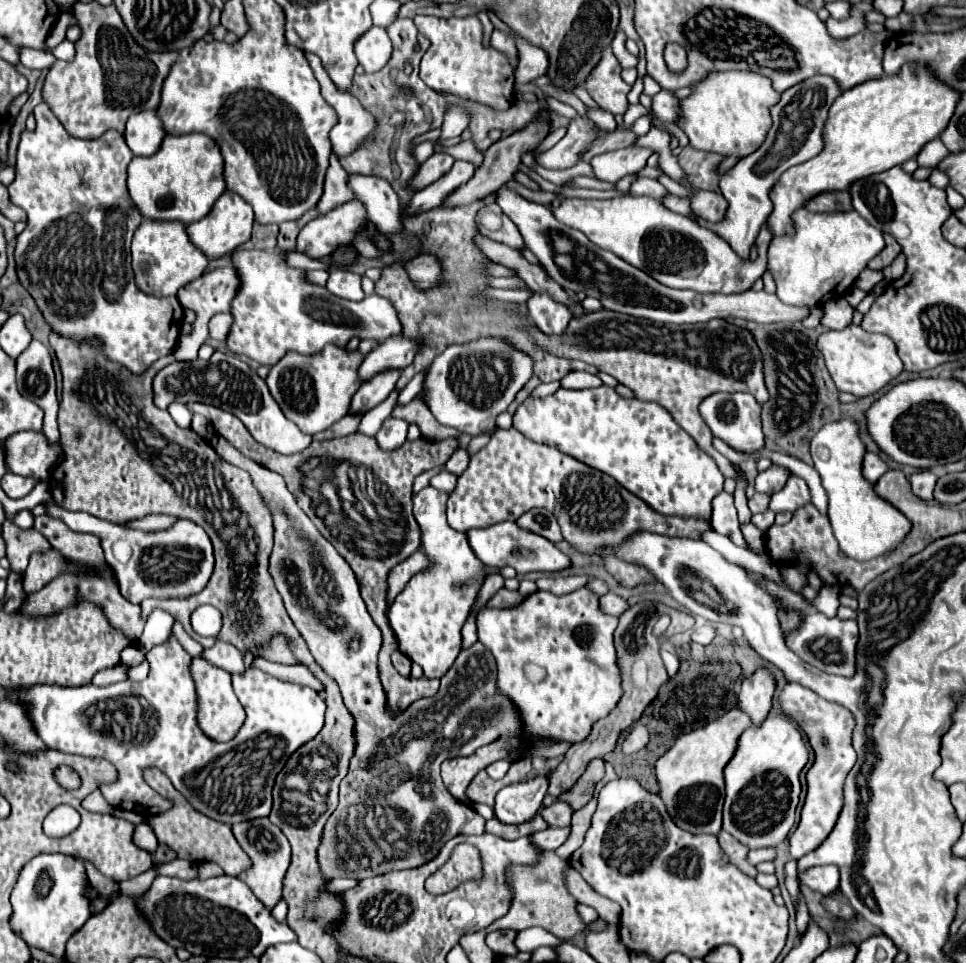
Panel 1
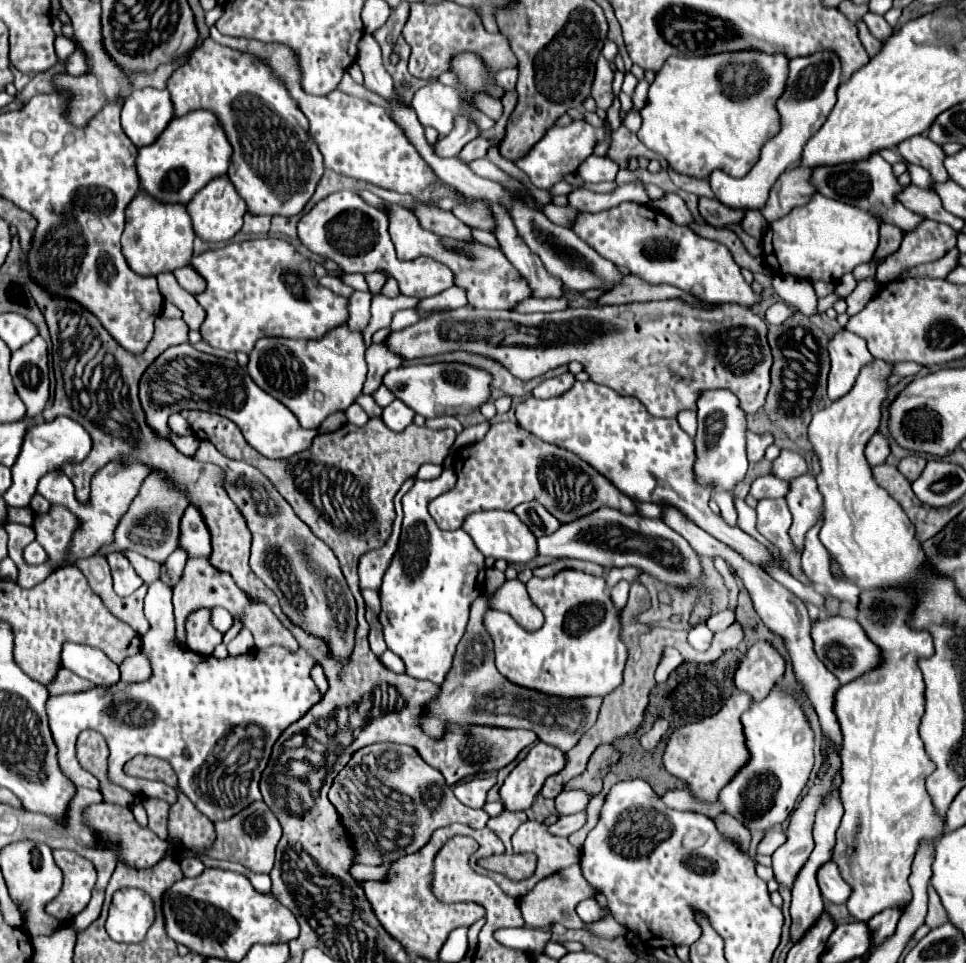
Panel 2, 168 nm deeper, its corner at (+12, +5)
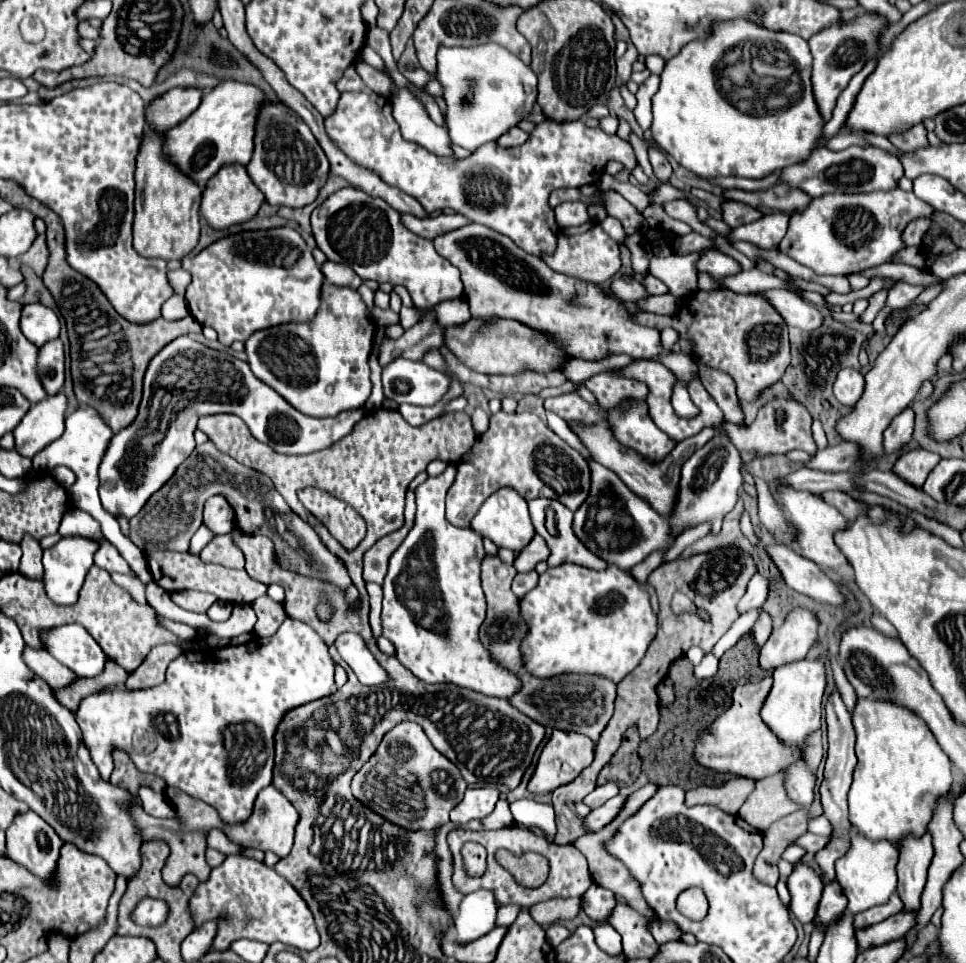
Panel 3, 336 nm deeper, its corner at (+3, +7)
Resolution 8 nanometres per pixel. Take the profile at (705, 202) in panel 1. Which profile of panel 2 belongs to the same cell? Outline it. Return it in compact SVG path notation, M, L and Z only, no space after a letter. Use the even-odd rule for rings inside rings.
M700 197L698 211L704 217L704 221L716 229L724 229L732 223L740 223L744 217L744 211L730 209L722 205L718 199L708 199L708 197Z

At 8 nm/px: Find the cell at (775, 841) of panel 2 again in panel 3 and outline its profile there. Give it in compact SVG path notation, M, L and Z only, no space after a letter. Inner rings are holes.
M805 833L805 835L801 835L801 837L797 839L797 845L805 847L809 853L817 853L817 851L821 851L821 849L823 849L823 847L825 847L829 841L831 841L831 835L821 837L821 835Z

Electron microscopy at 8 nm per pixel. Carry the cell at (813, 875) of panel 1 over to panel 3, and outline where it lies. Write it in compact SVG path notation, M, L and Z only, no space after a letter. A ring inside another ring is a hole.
M861 833L853 835L851 849L835 863L837 881L843 887L845 897L849 899L849 903L847 903L849 913L855 915L869 907L883 905L891 897L891 893L895 893L895 889L897 889L897 871L895 871L897 857L899 857L897 847L893 843L889 843L887 839L871 841L871 839L865 839L865 835L861 835Z

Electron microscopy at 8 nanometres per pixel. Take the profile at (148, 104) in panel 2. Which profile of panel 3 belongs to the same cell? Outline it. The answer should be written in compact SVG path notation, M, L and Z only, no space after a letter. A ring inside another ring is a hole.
M197 87L171 89L149 105L145 119L153 129L157 127L157 131L167 131L189 117L199 107L201 97L203 89Z

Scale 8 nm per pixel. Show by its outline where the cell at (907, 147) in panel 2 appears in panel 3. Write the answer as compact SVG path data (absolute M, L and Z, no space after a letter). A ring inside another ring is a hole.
M917 123L913 127L909 127L903 133L893 133L889 135L889 141L899 149L899 151L913 151L917 147L927 147L927 135L925 135L925 127L923 123Z

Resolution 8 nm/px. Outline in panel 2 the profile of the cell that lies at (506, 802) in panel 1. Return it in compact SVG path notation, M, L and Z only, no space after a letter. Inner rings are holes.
M536 743L530 753L512 769L500 787L500 801L506 811L524 811L534 803L544 781L564 767L564 751Z

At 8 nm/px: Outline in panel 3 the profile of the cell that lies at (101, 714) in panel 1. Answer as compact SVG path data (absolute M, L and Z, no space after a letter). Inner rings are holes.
M285 619L283 625L279 627L279 631L271 637L265 637L265 639L253 639L245 645L227 645L227 647L217 647L217 649L203 649L203 651L187 651L187 653L181 653L177 659L173 659L169 664L165 681L157 687L151 687L151 689L139 689L139 691L129 691L129 689L123 689L123 691L103 691L103 693L93 693L93 695L87 695L81 705L79 705L79 711L75 713L77 717L77 723L83 731L83 741L85 745L89 747L91 751L91 759L93 763L97 765L99 773L103 779L109 779L111 773L113 773L113 749L123 749L131 755L131 759L135 761L137 769L143 771L143 773L155 773L159 777L163 777L167 781L169 787L177 787L193 797L199 797L203 799L205 803L209 803L213 809L217 809L219 817L223 823L227 825L235 825L235 823L245 823L249 819L249 815L253 813L253 803L259 795L261 789L265 789L269 783L271 783L271 767L273 767L273 733L279 725L279 721L283 719L283 715L289 711L289 709L295 709L299 705L305 705L309 701L315 701L315 699L321 699L325 695L331 695L335 691L335 663L329 655L329 649L327 645L323 643L323 639L305 623L297 621L297 619ZM235 725L235 735L227 737L227 727Z

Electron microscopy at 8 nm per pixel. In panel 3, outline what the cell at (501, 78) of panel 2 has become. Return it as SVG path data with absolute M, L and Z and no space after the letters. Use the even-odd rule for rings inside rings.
M497 43L477 47L439 47L435 79L443 87L447 105L445 125L449 139L469 151L497 141L505 131L517 127L537 101L537 75L517 55Z

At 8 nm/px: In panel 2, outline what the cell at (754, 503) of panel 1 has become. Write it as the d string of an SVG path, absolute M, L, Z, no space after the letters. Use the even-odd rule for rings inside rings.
M764 475L754 479L752 487L750 487L750 495L754 499L766 499L766 497L784 497L788 491L788 481L782 481L778 477L772 475Z

